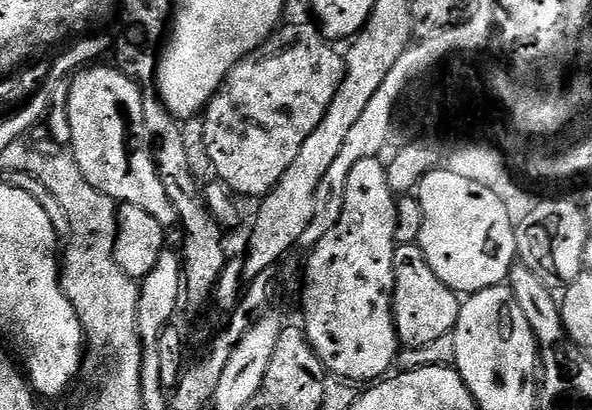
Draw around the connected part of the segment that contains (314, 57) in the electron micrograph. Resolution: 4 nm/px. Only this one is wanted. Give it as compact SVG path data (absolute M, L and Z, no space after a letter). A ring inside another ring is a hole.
M316 23L287 24L278 27L258 51L245 57L230 72L228 80L221 85L203 113L206 150L211 167L216 179L238 197L268 196L279 178L283 178L287 166L295 162L295 154L303 150L303 142L307 142L315 126L323 122L345 78L344 55L333 49L336 47L326 40Z

